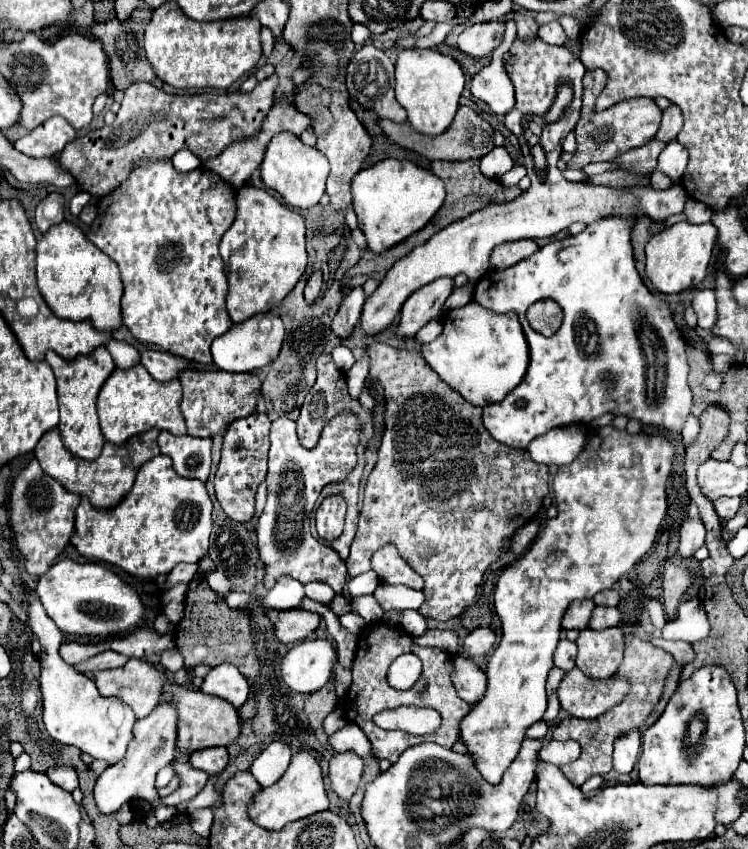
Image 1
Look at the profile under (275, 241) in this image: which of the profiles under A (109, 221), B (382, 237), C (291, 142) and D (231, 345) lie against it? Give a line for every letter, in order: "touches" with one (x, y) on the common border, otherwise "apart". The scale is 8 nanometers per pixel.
A: touches (222, 260)
B: apart
C: touches (287, 204)
D: touches (254, 315)

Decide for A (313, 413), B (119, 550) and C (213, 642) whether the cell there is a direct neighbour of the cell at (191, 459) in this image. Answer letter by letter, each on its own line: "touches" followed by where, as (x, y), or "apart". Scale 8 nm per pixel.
A: apart
B: touches (176, 470)
C: apart

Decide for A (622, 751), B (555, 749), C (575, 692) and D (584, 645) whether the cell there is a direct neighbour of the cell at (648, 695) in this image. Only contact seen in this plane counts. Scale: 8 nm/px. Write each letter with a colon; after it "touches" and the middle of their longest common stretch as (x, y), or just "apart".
A: touches (616, 740)
B: touches (568, 740)
C: touches (610, 708)
D: touches (623, 653)

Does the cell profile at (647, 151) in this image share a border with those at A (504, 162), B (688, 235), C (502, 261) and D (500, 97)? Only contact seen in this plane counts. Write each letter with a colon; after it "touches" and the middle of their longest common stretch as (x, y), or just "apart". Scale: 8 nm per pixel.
A: apart
B: apart
C: apart
D: apart

